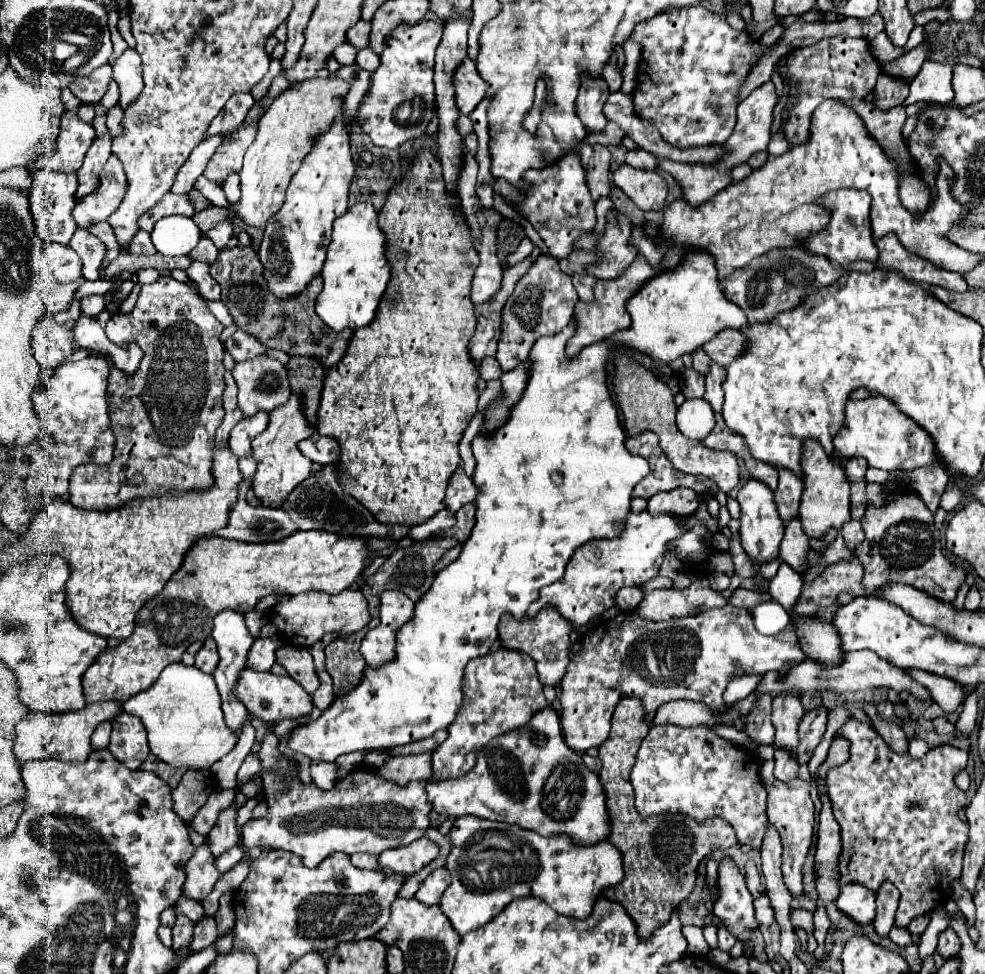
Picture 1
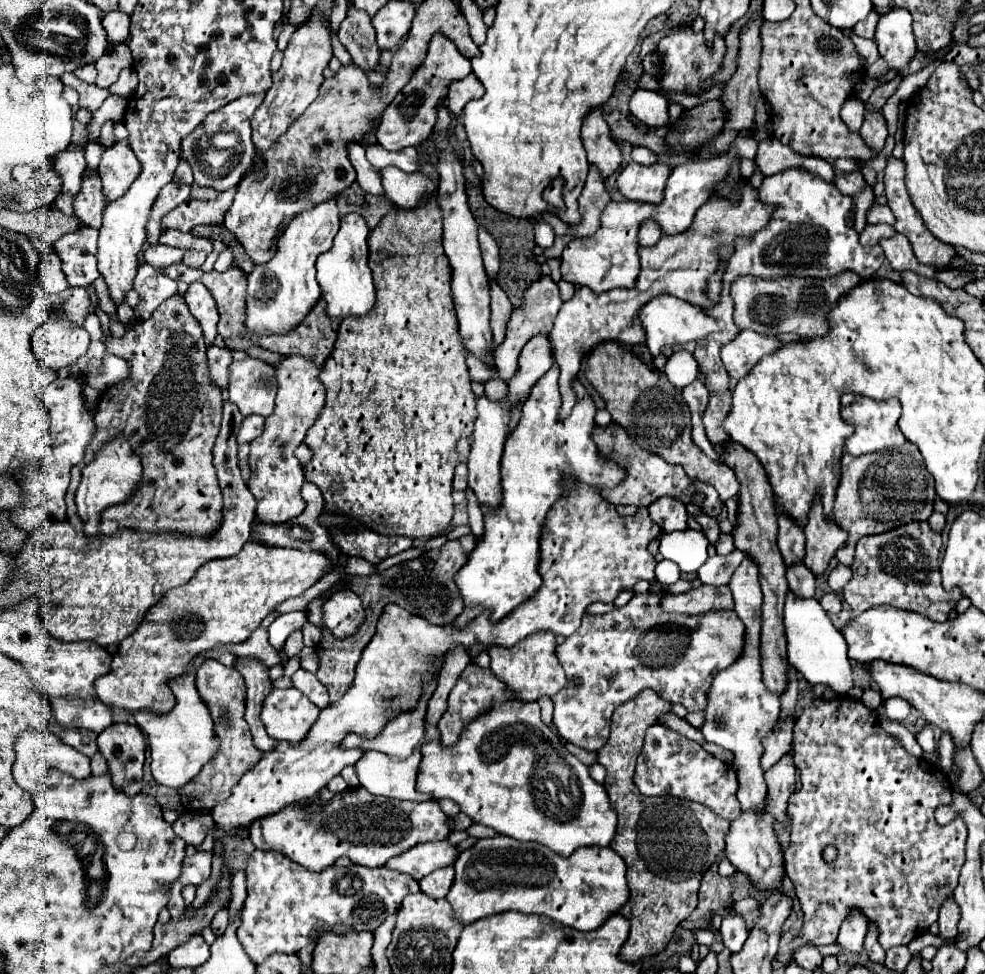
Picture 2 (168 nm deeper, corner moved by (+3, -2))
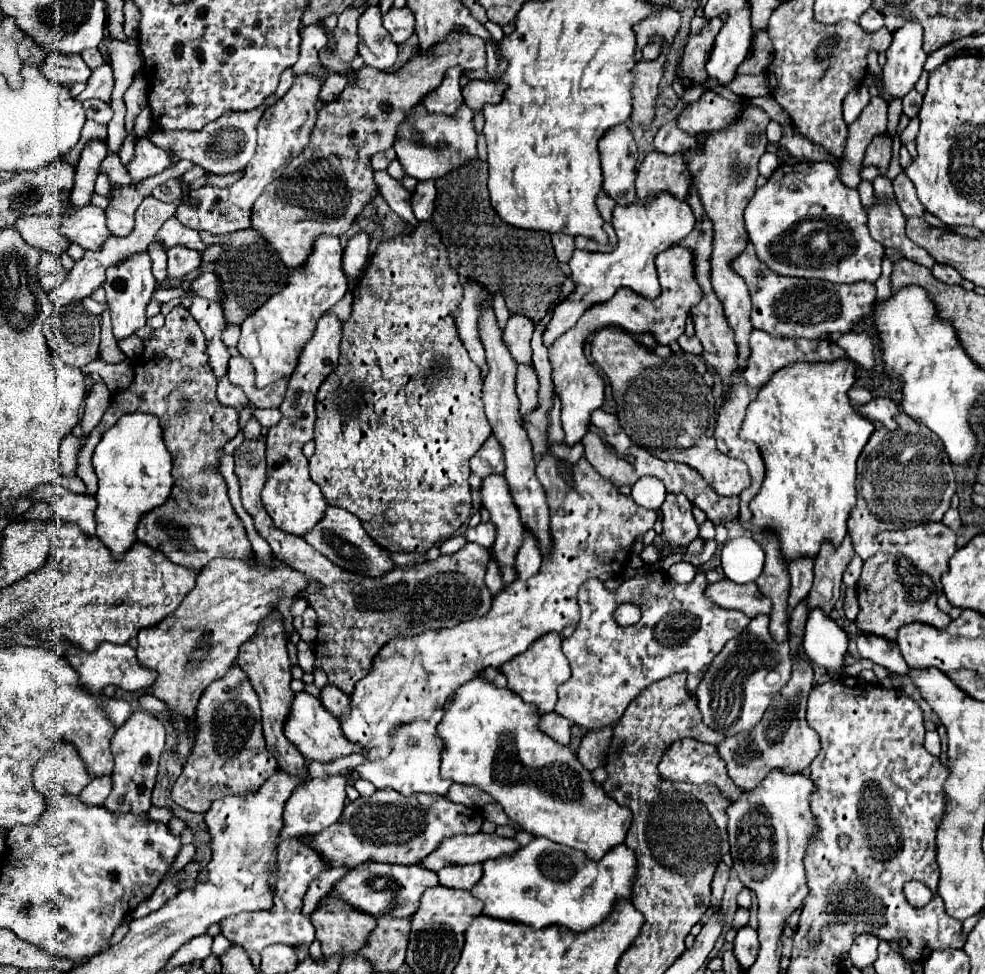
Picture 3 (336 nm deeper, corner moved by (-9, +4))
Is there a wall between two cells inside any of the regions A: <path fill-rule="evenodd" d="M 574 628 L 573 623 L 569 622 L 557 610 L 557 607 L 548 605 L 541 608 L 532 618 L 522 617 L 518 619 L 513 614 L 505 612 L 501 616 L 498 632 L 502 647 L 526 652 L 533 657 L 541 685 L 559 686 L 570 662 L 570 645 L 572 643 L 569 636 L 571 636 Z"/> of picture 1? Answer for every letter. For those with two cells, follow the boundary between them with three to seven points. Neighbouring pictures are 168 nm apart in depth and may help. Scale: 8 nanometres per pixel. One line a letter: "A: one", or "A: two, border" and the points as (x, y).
A: one

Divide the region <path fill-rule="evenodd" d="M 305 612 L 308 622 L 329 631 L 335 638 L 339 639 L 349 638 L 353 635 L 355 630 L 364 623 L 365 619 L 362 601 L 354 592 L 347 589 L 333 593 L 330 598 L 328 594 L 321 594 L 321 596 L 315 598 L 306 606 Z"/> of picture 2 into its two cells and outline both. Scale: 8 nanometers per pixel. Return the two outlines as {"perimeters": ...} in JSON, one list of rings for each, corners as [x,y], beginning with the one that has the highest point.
{"perimeters":[[[[343,589],[333,593],[323,607],[321,628],[335,638],[349,638],[364,623],[365,613],[362,601],[351,590]]],[[[321,594],[318,598],[312,600],[305,608],[308,622],[321,628],[323,618],[324,603],[329,599],[328,594]]]]}

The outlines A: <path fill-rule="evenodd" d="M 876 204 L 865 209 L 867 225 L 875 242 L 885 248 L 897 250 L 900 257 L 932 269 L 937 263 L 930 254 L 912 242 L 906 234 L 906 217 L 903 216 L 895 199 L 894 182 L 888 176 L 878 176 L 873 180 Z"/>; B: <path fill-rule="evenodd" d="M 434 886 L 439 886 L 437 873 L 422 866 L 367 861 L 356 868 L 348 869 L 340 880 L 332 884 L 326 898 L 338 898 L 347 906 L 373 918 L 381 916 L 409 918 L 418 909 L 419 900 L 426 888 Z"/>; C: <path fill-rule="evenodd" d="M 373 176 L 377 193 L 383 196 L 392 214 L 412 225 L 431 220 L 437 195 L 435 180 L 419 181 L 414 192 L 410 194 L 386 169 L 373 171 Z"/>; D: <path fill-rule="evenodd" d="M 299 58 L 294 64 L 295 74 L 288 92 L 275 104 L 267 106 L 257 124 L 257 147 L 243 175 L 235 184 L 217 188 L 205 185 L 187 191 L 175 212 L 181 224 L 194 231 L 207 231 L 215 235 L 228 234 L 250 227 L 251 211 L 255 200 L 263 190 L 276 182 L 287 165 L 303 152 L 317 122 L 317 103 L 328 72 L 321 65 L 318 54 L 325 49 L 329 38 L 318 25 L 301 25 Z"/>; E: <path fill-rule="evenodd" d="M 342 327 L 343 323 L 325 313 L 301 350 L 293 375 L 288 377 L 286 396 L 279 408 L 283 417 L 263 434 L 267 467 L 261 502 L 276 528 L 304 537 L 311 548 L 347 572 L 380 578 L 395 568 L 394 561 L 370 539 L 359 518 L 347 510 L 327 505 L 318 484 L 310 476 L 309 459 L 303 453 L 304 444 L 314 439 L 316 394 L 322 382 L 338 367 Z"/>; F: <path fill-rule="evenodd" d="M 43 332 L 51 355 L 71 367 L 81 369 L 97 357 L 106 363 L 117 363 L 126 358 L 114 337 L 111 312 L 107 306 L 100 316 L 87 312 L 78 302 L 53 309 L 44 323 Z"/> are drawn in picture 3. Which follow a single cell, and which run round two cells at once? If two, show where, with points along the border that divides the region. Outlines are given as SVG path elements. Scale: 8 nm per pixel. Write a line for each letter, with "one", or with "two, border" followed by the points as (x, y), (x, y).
A: one
B: one
C: two, border (412, 194), (410, 206), (412, 213), (419, 220)
D: two, border (295, 76), (309, 72), (317, 75), (323, 81)
E: two, border (327, 505), (321, 518), (302, 536)
F: two, border (100, 316), (100, 336), (99, 356)

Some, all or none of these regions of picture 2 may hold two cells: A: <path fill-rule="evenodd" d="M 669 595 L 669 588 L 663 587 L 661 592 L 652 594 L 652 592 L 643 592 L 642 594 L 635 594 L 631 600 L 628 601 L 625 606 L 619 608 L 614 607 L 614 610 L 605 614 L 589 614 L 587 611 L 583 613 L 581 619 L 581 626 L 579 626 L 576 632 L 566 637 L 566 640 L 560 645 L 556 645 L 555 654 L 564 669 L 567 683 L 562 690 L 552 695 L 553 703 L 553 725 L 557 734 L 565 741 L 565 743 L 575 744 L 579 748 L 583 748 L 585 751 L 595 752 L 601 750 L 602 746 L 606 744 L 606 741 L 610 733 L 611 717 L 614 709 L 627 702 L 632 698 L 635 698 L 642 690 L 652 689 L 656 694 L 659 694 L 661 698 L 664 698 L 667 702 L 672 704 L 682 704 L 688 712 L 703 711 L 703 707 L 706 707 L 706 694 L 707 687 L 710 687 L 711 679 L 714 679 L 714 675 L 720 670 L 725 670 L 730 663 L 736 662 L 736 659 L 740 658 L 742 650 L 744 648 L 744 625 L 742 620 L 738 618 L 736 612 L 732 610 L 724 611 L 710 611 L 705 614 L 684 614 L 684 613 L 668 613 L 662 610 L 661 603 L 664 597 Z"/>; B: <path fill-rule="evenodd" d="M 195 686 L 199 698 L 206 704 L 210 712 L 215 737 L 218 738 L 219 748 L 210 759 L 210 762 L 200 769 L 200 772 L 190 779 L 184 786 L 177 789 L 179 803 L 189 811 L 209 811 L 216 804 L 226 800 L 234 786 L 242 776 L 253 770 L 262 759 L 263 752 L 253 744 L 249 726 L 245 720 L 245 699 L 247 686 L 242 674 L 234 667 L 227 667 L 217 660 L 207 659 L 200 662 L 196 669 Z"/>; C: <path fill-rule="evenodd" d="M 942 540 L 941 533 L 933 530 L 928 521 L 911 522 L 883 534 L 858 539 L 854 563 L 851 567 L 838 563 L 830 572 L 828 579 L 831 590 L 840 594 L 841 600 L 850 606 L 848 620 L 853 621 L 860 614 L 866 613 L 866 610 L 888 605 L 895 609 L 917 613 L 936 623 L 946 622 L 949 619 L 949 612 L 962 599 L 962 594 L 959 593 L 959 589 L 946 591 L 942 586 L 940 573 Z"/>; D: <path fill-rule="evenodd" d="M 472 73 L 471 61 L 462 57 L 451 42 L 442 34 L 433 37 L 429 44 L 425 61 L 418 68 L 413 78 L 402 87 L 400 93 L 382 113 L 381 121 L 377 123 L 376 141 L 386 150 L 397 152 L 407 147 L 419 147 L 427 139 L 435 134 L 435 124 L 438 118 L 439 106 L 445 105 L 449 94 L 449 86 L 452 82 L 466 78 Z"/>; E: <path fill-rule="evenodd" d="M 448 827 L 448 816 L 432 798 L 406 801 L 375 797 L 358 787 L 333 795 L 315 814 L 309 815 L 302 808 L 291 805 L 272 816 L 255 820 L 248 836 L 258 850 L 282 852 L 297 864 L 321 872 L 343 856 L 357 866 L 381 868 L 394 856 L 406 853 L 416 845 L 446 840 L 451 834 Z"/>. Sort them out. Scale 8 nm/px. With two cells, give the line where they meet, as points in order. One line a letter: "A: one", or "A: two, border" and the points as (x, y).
A: one
B: one
C: two, border (851, 567), (852, 575), (840, 593)
D: one
E: one

